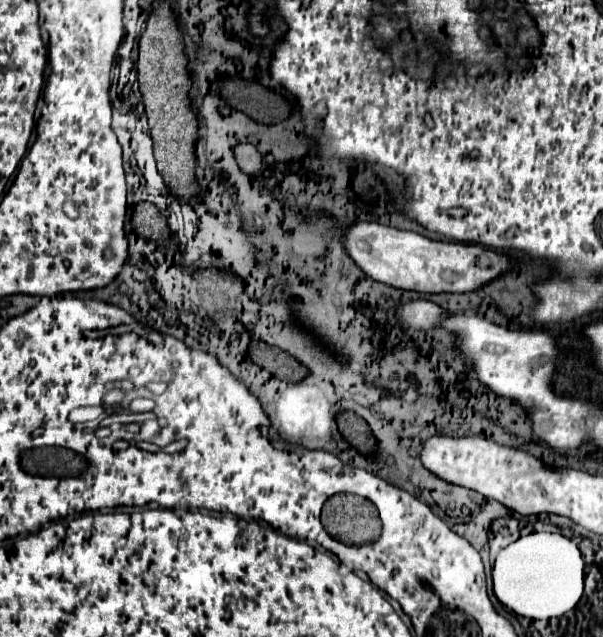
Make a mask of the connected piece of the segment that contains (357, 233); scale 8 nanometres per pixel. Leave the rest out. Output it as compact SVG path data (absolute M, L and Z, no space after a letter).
M352 223L344 229L344 249L372 279L398 289L418 293L468 293L502 275L510 261L492 249L466 243L432 241L412 231L400 231L378 223Z

